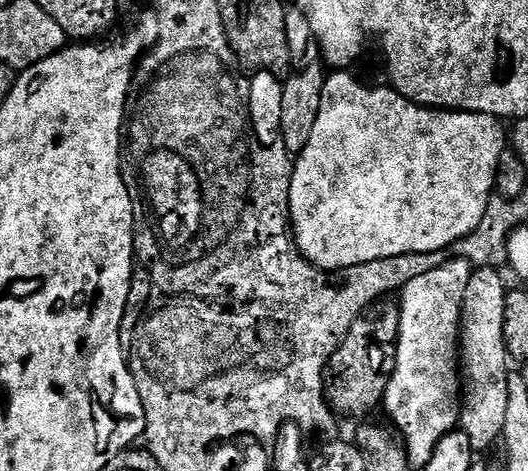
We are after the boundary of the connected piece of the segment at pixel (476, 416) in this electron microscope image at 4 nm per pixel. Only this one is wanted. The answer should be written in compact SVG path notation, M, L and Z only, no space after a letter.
M476 268L467 283L461 306L459 357L462 368L462 404L459 427L467 433L475 453L491 448L496 440L498 442L502 438L506 427L511 361L503 337L507 284L501 274L498 268Z

